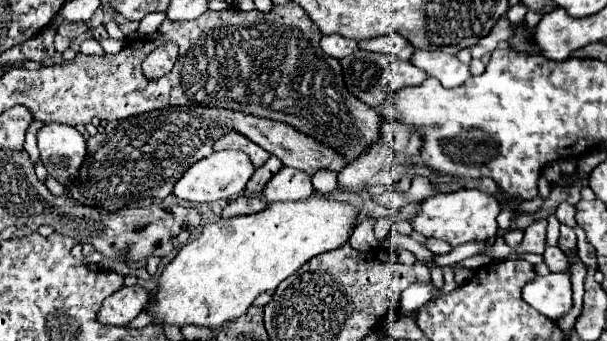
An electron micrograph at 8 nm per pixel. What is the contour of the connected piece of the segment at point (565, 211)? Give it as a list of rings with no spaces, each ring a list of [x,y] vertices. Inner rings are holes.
[[[560,204],[558,210],[556,210],[556,218],[558,218],[562,224],[566,224],[568,228],[576,228],[574,214],[576,214],[576,210],[574,210],[572,204]]]

